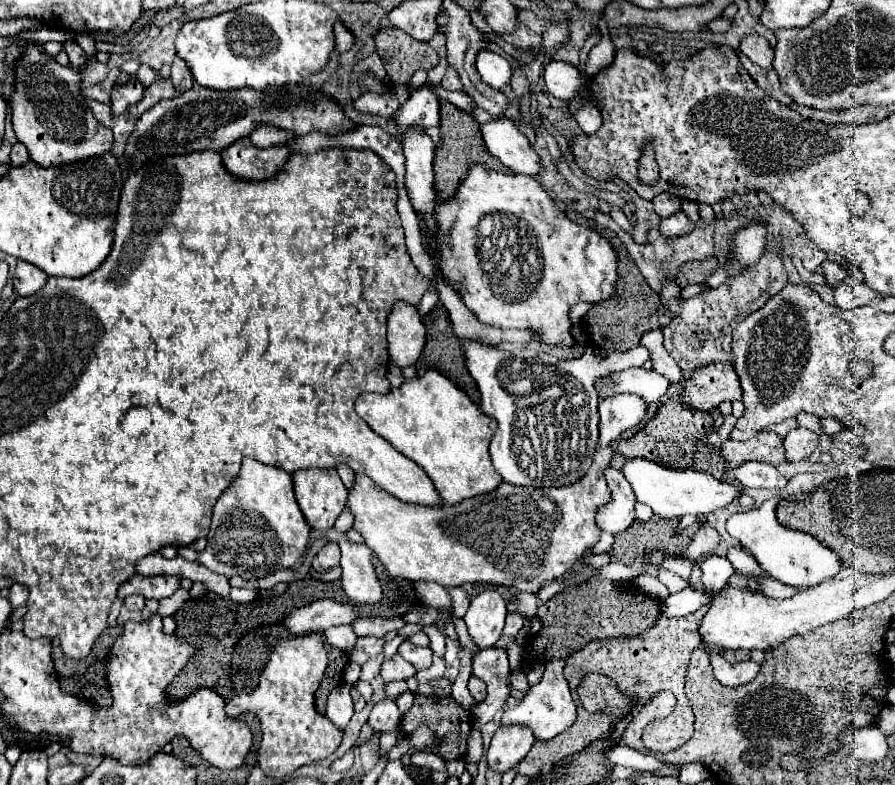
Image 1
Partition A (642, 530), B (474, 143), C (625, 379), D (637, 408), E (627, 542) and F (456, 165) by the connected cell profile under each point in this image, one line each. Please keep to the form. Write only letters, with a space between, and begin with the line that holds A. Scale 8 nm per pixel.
A E
B F
C
D

